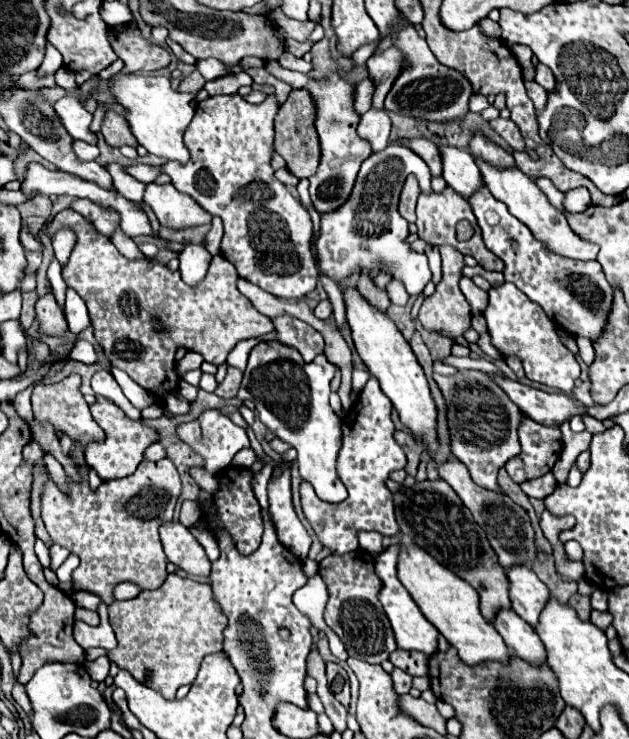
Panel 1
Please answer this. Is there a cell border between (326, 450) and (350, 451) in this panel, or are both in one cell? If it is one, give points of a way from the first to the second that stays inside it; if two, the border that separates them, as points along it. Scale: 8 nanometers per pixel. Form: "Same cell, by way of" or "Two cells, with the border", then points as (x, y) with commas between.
Two cells, with the border (347, 491), (343, 482), (341, 482), (338, 479), (335, 468), (336, 457), (338, 456), (339, 450), (342, 446), (342, 417)

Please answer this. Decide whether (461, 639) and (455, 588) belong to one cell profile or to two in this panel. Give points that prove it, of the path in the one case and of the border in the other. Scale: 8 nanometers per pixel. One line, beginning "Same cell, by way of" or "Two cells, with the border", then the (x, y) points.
Same cell, by way of (454, 614)

